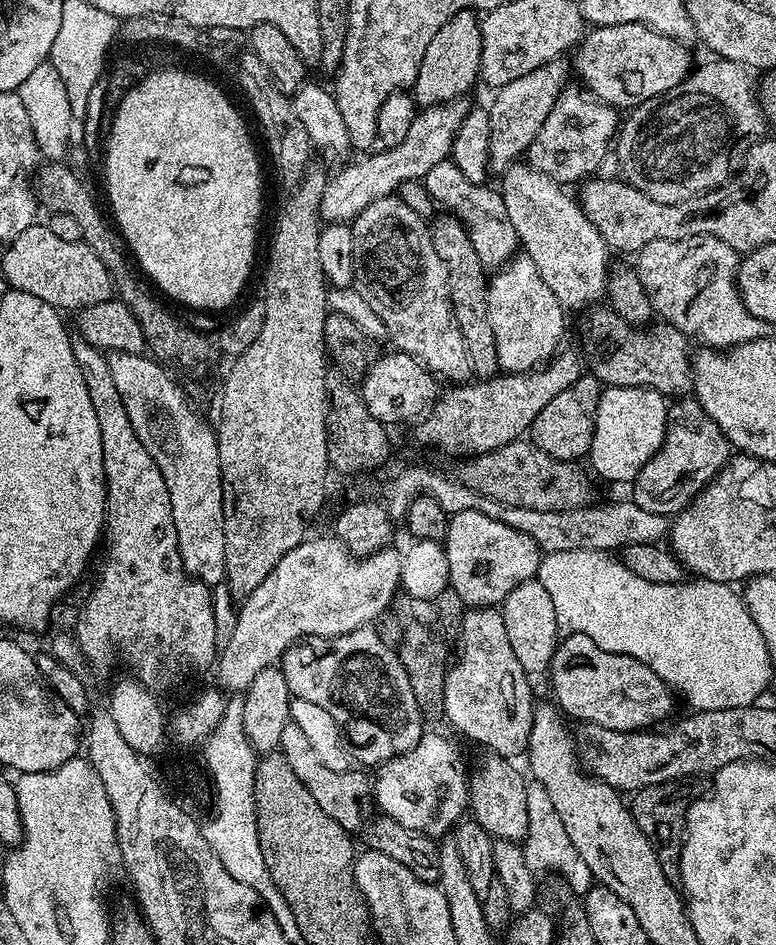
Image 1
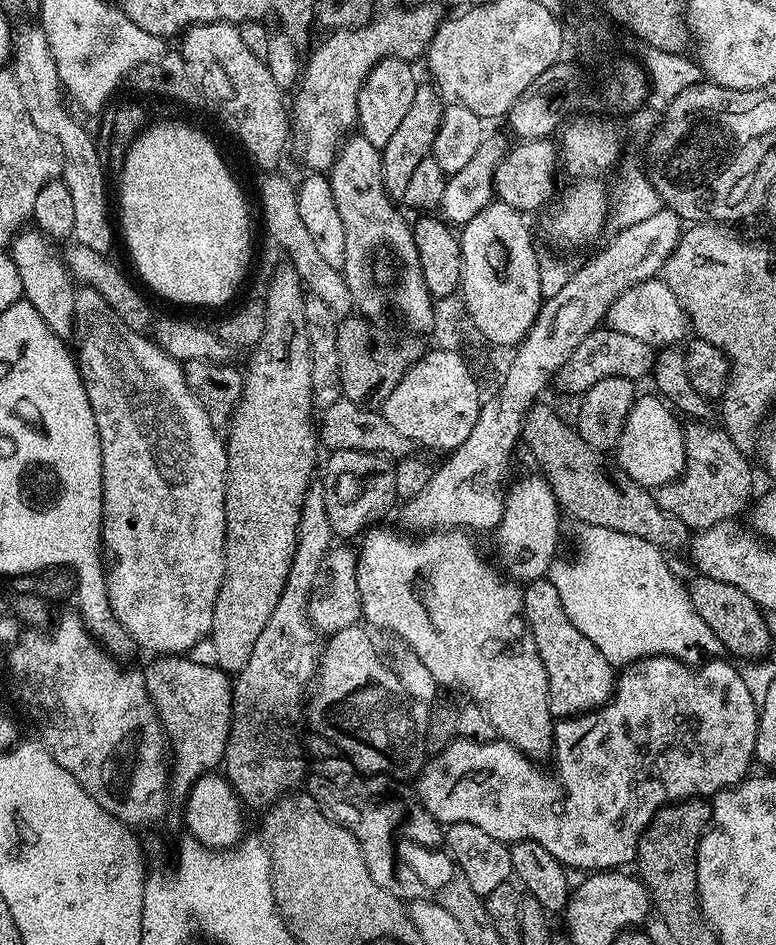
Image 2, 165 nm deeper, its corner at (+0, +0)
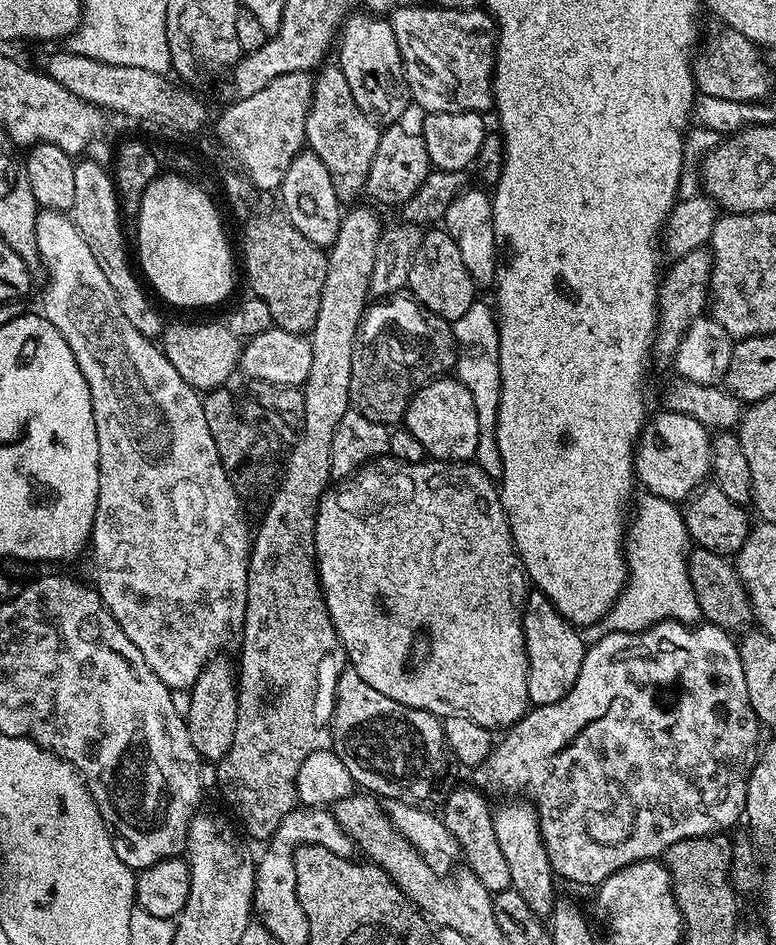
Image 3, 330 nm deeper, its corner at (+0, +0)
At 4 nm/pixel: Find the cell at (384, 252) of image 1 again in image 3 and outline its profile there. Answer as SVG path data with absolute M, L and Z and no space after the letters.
M338 66L328 67L321 67L315 73L304 139L311 152L322 158L322 166L326 166L330 182L334 182L334 194L338 194L342 202L356 202L368 181L381 129L373 117L359 108L342 70Z

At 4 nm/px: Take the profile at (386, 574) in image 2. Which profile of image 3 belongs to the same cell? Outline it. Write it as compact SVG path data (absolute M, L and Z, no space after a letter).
M381 458L365 463L359 470L353 472L356 473L349 480L342 481L337 488L336 485L329 487L328 491L325 492L316 511L316 529L314 530L316 570L320 574L320 588L324 592L324 601L328 607L334 630L344 647L347 663L356 671L358 678L362 678L362 682L374 686L374 690L386 694L386 698L394 698L394 702L402 702L402 706L433 712L441 718L445 716L474 718L474 722L478 722L478 726L486 726L493 730L499 729L498 727L507 729L509 726L518 723L530 707L528 698L528 655L524 645L524 597L526 595L524 584L526 585L526 573L524 564L520 560L520 555L516 553L516 543L512 541L512 531L508 525L508 513L504 511L504 503L500 500L500 489L497 481L488 477L475 462L453 462L451 460L433 460L431 458L425 458L425 460L417 464L403 464L401 460Z

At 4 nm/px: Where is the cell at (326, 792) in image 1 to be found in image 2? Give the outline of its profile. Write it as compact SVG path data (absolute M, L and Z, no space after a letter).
M312 774L307 777L306 792L316 799L320 809L335 824L342 825L346 831L354 834L354 838L360 843L362 858L366 858L366 870L370 870L370 878L374 878L378 886L392 890L397 887L395 884L396 868L398 869L396 854L398 837L419 844L436 846L441 843L439 840L442 825L420 805L419 799L411 795L408 797L396 785L399 783L395 779L379 774L372 774L364 779L368 780L368 784L360 779L364 778L353 779L350 784L335 784L330 778Z

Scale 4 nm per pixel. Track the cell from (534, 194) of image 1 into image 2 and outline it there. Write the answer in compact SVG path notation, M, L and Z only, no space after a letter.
M662 278L630 286L610 306L606 324L622 334L630 334L630 338L638 338L638 342L652 345L656 350L679 345L679 340L690 332L686 310L680 305L678 298L674 298L674 290L670 290L670 286Z

